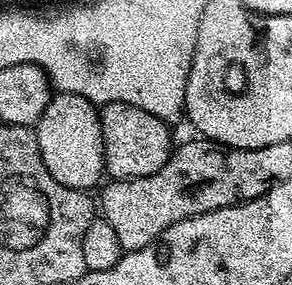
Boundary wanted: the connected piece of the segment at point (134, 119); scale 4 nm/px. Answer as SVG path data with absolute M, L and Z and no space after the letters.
M106 101L100 106L101 130L103 131L103 151L105 152L105 173L110 178L126 181L139 179L143 175L155 175L163 163L167 163L170 153L175 148L175 140L169 134L170 122L143 111L143 107Z

